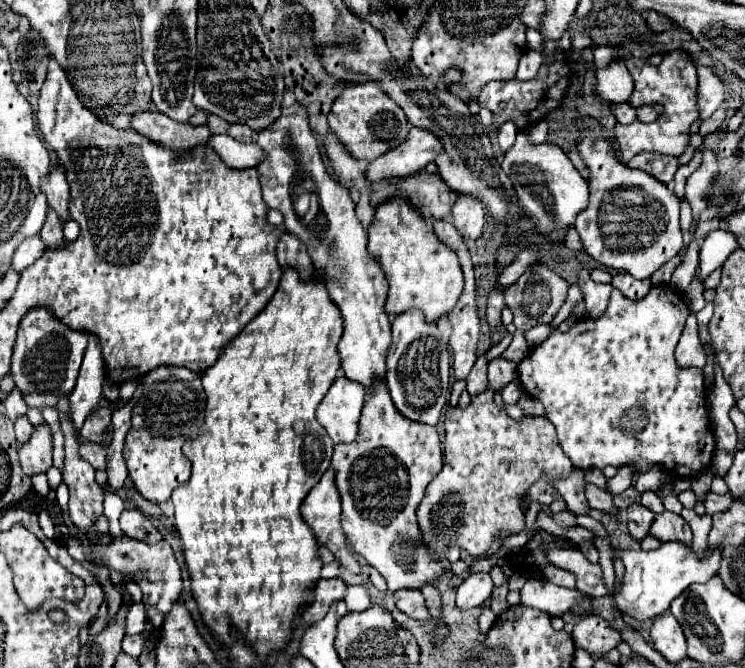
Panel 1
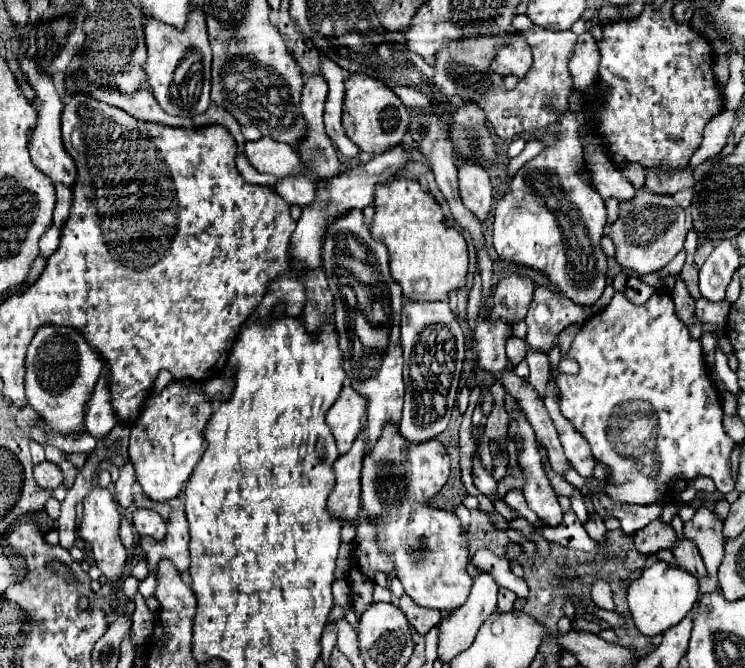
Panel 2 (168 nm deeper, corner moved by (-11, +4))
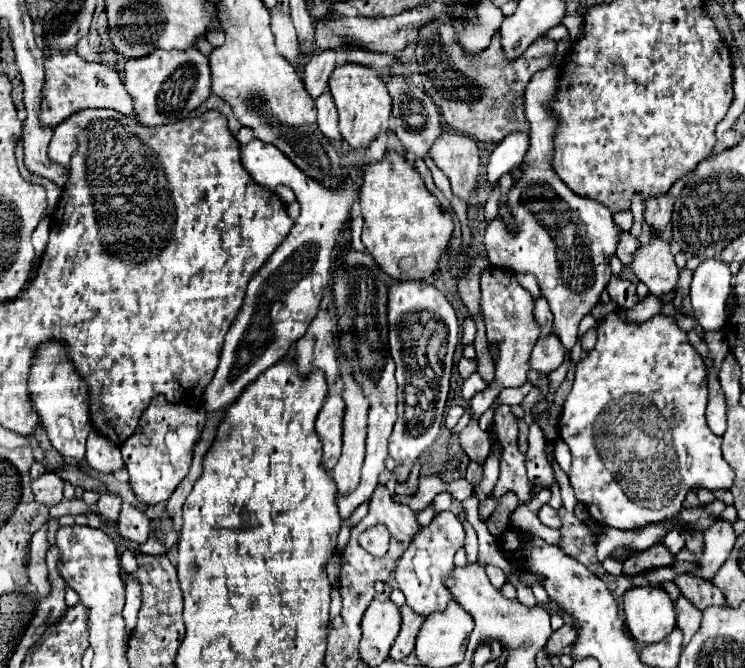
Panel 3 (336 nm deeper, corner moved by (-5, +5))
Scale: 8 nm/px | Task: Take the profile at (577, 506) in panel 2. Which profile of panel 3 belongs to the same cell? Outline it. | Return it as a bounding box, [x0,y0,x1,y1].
[556,440,570,472]

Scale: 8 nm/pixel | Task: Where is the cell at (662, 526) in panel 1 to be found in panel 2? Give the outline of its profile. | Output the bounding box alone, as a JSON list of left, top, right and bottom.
[672,539,706,577]

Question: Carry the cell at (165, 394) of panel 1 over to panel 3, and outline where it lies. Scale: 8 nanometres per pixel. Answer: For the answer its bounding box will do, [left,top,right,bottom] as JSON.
[120,394,206,506]

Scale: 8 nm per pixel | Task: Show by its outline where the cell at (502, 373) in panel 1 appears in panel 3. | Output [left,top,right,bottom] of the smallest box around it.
[538,504,560,528]

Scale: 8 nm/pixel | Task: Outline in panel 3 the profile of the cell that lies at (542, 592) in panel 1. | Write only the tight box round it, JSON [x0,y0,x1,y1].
[624,586,676,644]

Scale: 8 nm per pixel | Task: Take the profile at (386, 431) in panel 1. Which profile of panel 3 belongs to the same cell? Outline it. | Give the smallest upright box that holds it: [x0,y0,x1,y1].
[394,510,464,616]

